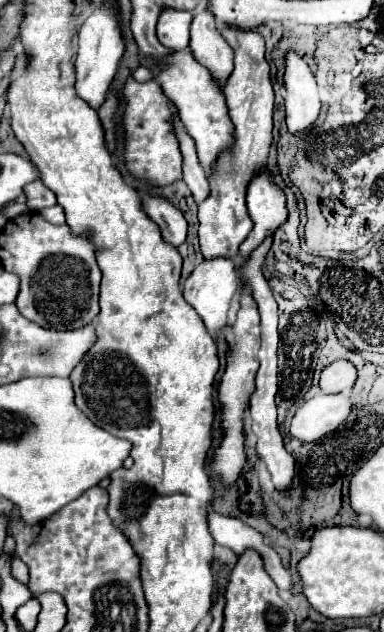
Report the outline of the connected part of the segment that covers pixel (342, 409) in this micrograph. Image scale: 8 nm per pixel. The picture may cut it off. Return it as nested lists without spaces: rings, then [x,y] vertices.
[[[319,394],[307,400],[291,420],[291,434],[301,442],[315,442],[335,432],[351,414],[353,402],[347,394]]]

